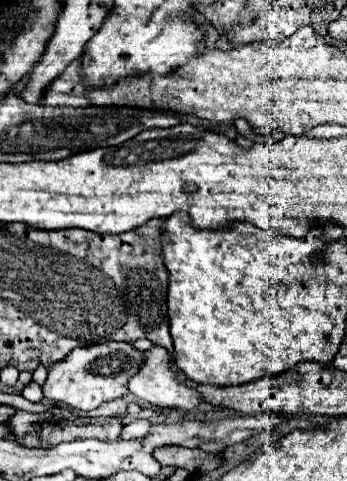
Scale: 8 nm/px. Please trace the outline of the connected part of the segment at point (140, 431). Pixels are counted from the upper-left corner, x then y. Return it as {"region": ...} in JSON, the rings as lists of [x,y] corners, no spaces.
{"region":[[[134,419],[132,423],[122,427],[120,435],[122,435],[122,439],[138,439],[150,431],[150,425],[152,423],[148,419]]]}

